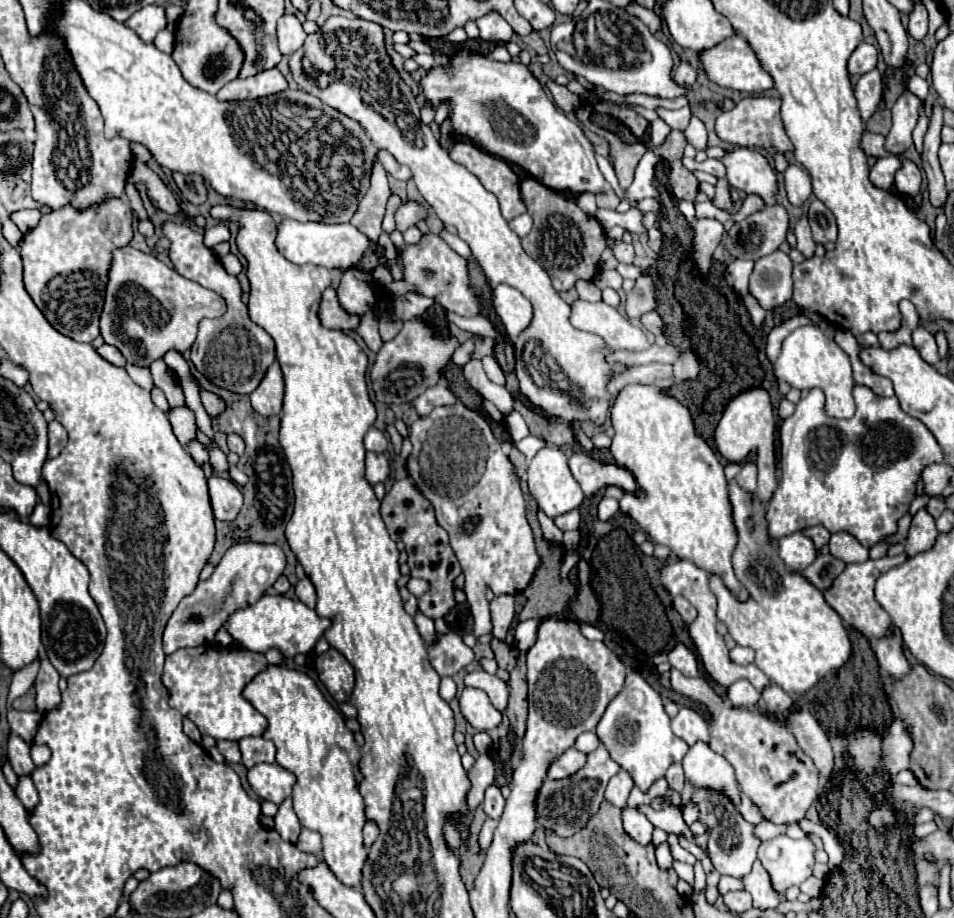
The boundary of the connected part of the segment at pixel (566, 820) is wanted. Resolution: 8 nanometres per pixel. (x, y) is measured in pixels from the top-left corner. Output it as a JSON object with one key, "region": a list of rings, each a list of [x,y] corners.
{"region":[[[600,744],[594,752],[586,756],[586,766],[564,780],[550,780],[544,778],[542,790],[538,790],[538,828],[550,830],[560,838],[568,838],[578,830],[586,828],[586,822],[598,812],[598,806],[604,802],[604,788],[608,780],[620,772],[620,766],[610,760],[608,750]]]}

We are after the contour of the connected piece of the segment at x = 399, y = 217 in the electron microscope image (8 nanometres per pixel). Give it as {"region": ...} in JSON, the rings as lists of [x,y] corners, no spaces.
{"region":[[[406,200],[398,210],[396,210],[396,228],[404,232],[410,226],[416,226],[420,220],[426,218],[426,206],[416,202],[416,200]]]}

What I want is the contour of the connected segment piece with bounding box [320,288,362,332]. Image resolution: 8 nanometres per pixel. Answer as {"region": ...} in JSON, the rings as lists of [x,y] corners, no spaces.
{"region":[[[326,288],[322,294],[322,302],[320,302],[320,320],[326,328],[348,328],[348,330],[356,332],[362,316],[346,314],[346,310],[342,310],[342,306],[336,298],[336,290]]]}

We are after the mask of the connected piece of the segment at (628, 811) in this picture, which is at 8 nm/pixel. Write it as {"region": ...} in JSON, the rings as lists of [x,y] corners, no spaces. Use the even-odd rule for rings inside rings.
{"region":[[[624,808],[622,810],[622,820],[624,820],[624,830],[626,834],[630,834],[630,838],[634,838],[634,842],[646,846],[652,840],[652,822],[638,810],[634,808]]]}

